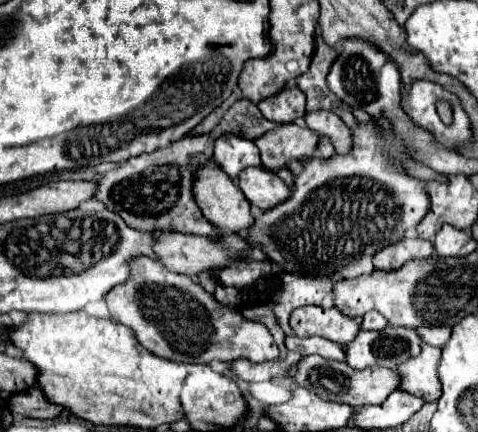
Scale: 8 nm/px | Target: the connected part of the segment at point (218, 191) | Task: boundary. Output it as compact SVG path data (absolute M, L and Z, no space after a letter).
M205 163L197 175L195 175L195 183L193 183L193 195L195 201L199 205L199 209L203 211L205 219L209 223L213 223L221 233L241 233L247 231L253 225L253 215L251 215L251 205L245 199L245 195L241 193L241 189L213 163Z

